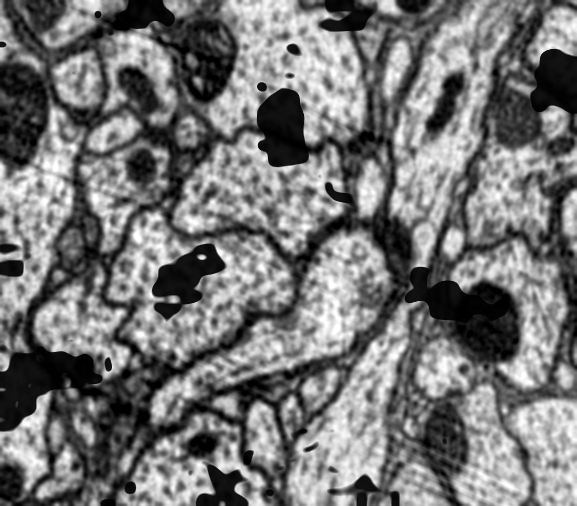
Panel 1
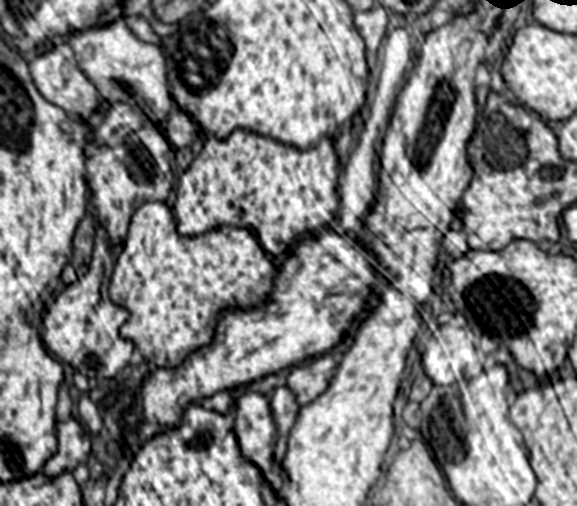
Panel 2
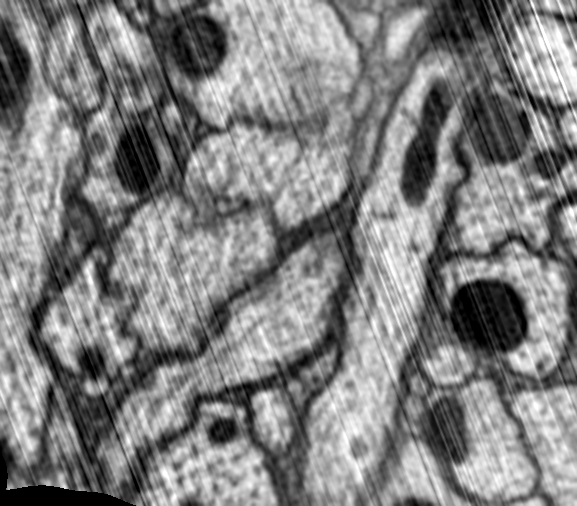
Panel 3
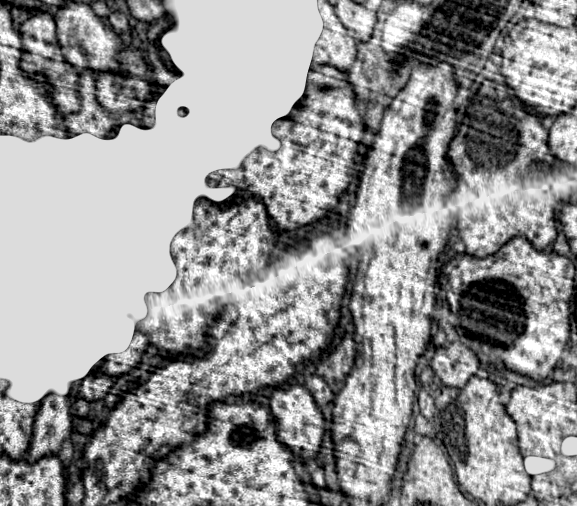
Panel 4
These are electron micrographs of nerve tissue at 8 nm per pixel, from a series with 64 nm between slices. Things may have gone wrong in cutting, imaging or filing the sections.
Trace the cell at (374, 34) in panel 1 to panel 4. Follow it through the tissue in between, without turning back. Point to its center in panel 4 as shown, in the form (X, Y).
(356, 19)

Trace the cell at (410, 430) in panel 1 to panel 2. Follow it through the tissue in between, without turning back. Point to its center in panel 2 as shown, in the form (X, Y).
(411, 414)

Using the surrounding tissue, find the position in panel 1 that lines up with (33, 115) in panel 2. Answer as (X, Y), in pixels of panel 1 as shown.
(41, 115)

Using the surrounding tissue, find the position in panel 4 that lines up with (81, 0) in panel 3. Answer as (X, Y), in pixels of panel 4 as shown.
(51, 7)

